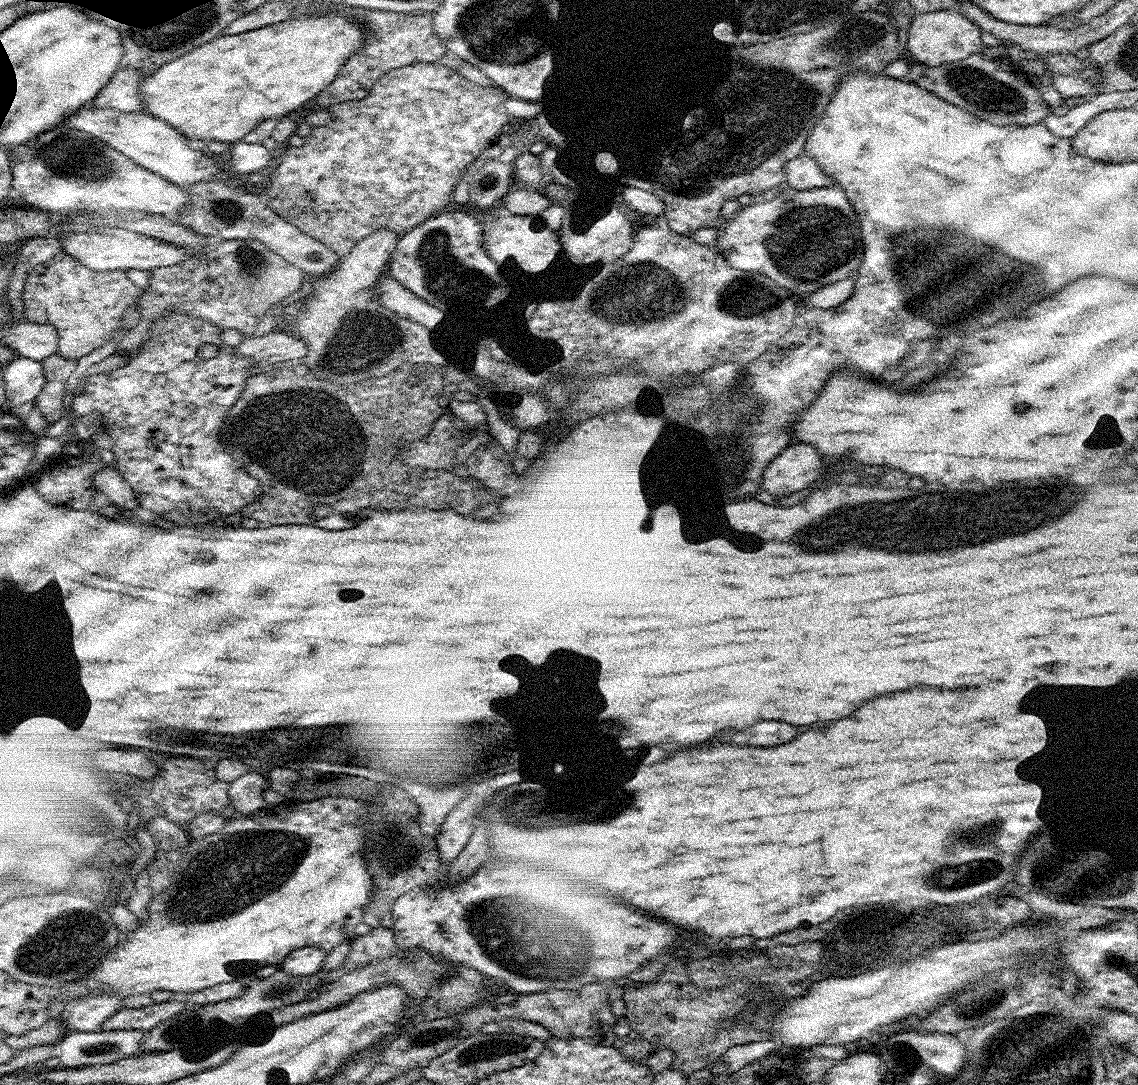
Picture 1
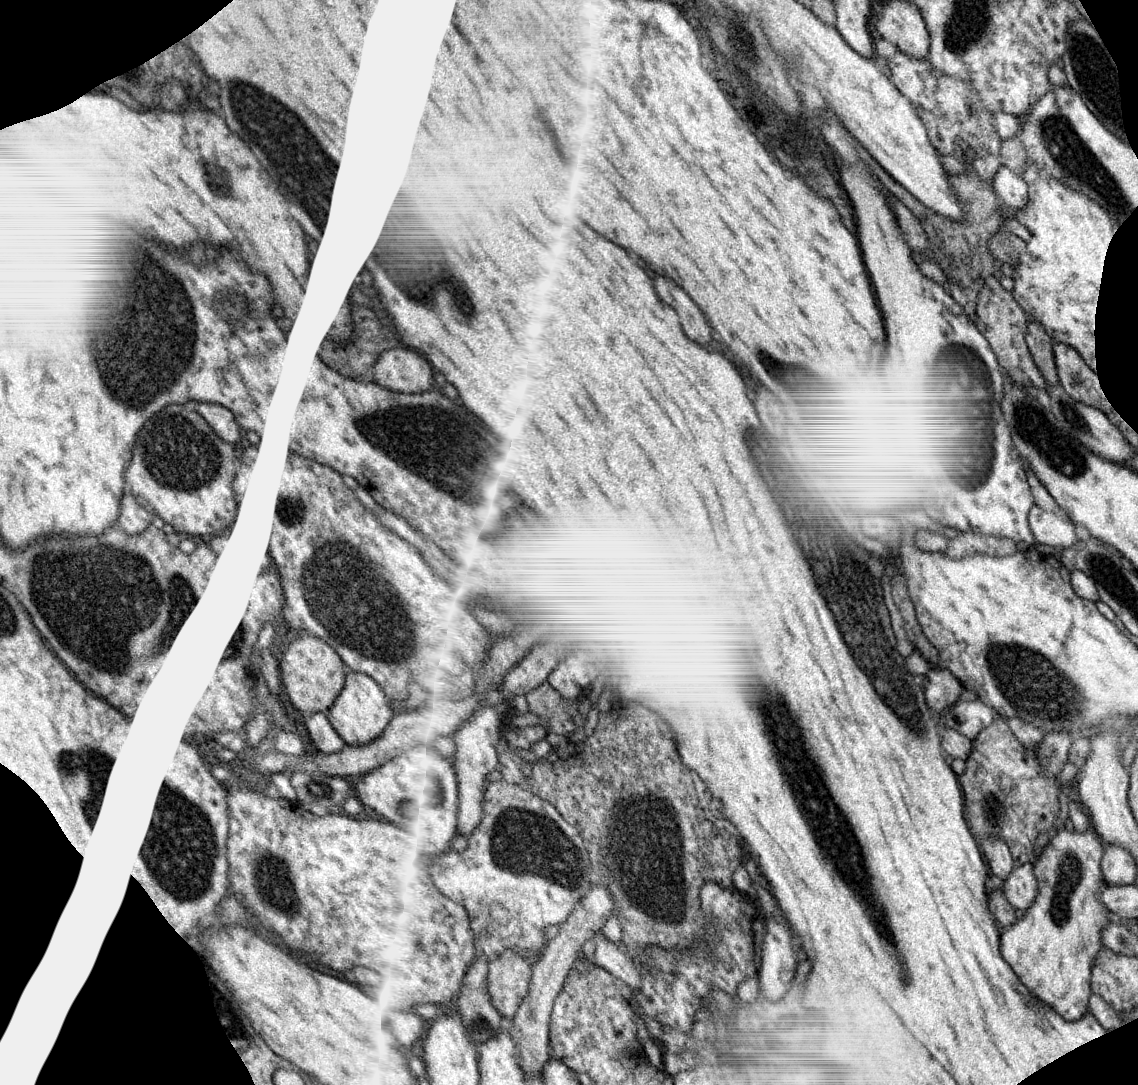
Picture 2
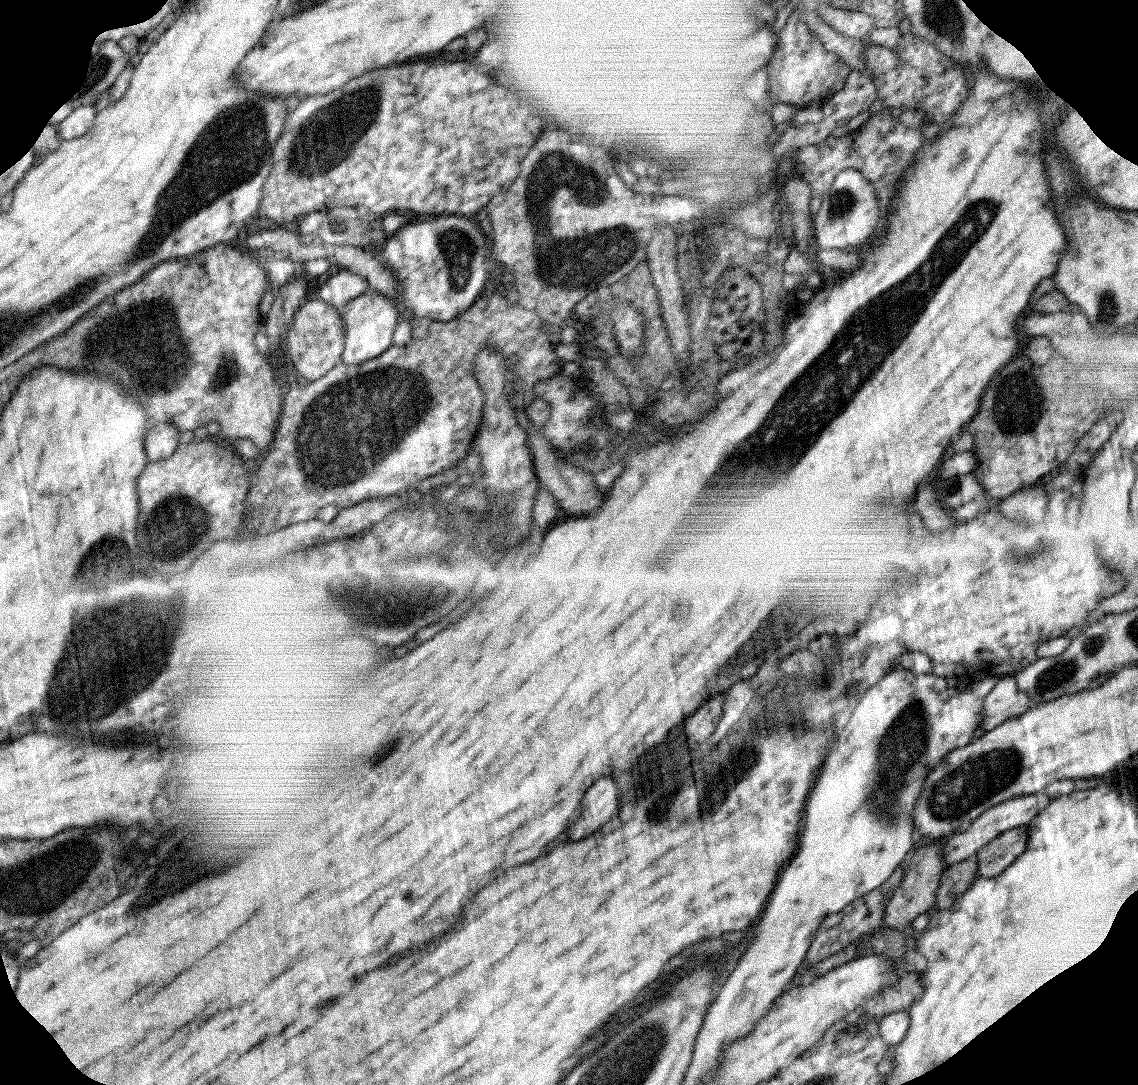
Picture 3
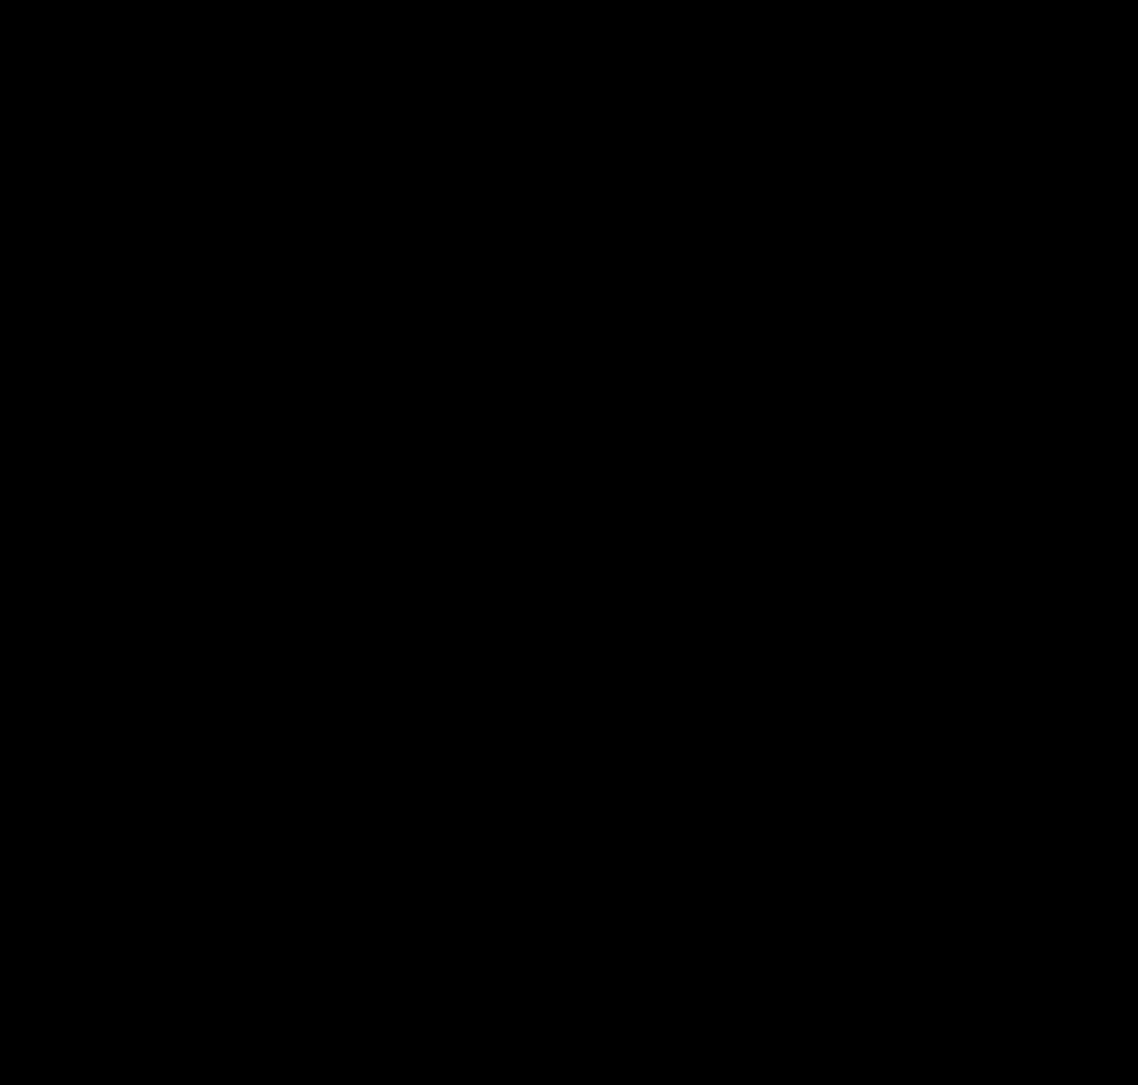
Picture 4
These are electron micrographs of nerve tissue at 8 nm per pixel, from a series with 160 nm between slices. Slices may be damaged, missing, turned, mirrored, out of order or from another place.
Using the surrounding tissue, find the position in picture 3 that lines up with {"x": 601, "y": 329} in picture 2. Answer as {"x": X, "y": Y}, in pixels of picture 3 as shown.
{"x": 520, "y": 774}

